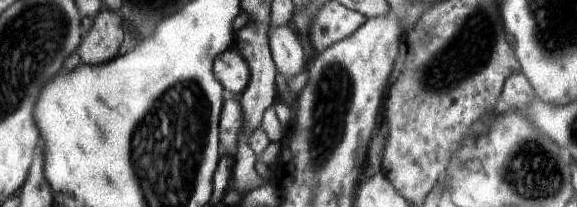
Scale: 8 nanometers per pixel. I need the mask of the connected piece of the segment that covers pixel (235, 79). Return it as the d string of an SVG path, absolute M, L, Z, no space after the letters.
M235 47L227 49L224 54L216 58L213 70L220 83L225 83L225 90L233 94L243 94L249 84L248 62Z

